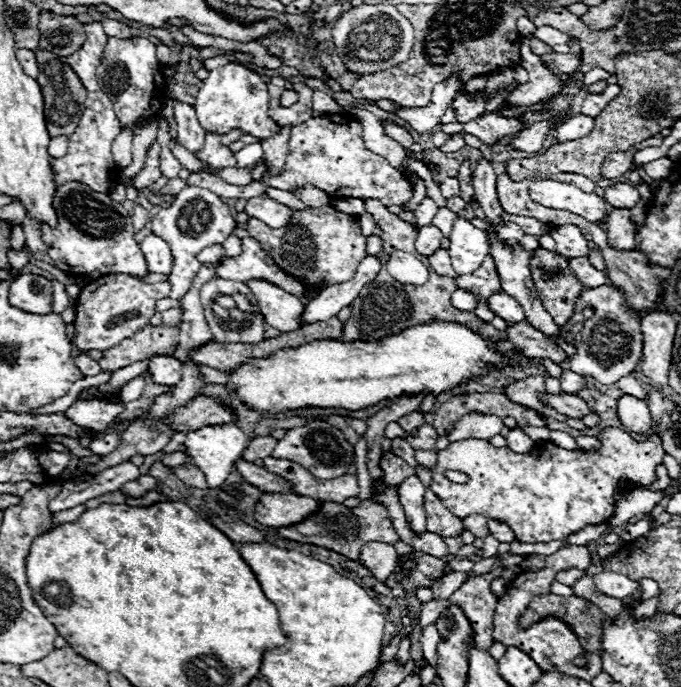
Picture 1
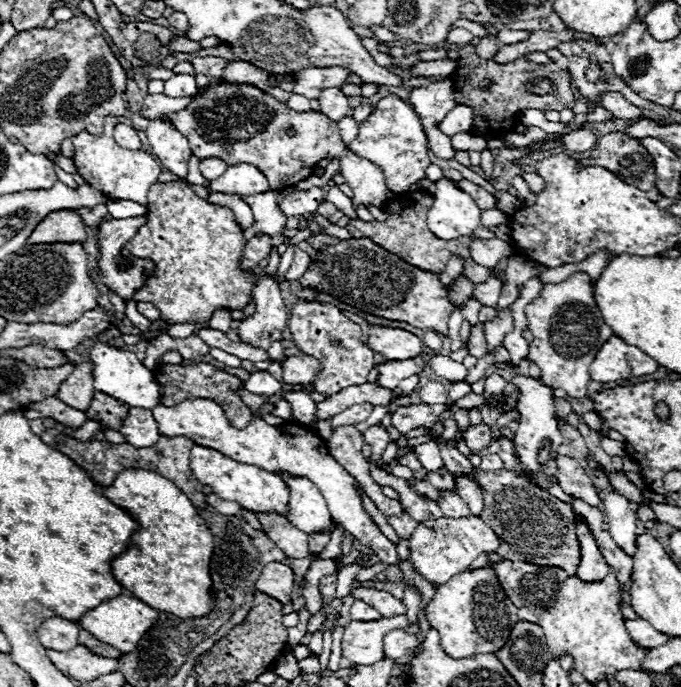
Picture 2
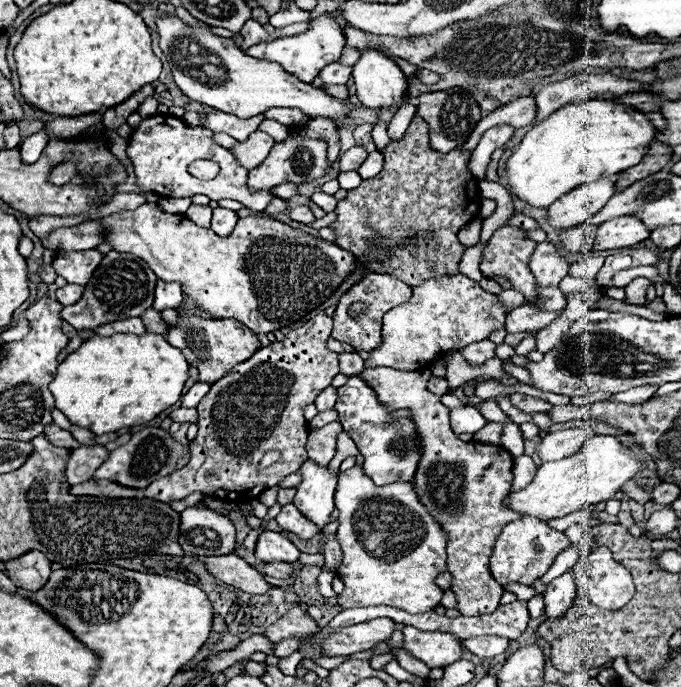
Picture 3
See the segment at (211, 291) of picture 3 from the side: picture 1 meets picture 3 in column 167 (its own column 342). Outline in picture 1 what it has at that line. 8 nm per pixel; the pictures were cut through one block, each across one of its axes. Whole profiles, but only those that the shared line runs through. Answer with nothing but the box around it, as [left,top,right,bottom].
[246,205,368,284]

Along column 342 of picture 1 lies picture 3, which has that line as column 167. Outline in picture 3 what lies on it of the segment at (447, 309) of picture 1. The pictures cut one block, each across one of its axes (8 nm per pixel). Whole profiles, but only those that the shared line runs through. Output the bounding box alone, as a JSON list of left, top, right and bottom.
[166,306,262,382]

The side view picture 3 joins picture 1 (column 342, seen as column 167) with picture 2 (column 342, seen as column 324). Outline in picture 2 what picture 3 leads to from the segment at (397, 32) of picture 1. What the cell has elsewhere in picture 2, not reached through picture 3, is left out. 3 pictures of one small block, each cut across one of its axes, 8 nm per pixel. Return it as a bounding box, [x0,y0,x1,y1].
[318,88,350,122]

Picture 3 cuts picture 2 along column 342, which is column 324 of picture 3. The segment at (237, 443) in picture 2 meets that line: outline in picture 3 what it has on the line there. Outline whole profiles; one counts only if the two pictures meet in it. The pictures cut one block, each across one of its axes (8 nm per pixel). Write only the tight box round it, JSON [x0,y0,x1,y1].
[294,460,336,530]

